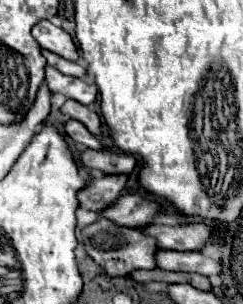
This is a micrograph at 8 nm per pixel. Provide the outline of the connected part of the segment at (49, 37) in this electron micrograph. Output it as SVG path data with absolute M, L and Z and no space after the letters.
M39 21L33 25L31 29L33 37L37 39L37 43L43 47L43 49L49 49L49 51L55 51L57 55L65 57L65 59L71 59L75 61L77 59L77 47L71 39L69 33L65 33L61 27L53 25L51 21Z

